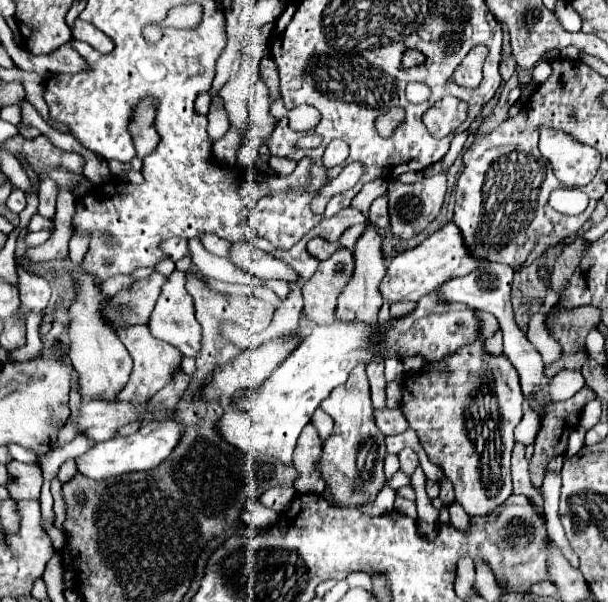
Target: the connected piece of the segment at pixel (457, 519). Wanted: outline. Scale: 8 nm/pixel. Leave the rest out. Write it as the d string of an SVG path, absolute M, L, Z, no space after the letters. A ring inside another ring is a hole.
M454 502L454 504L450 506L450 520L452 520L452 524L458 526L456 530L468 530L470 516L464 512L464 508L460 508L458 502Z

